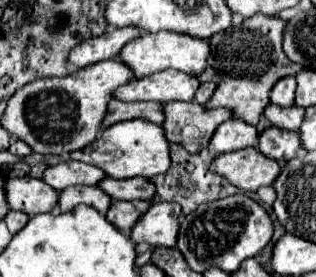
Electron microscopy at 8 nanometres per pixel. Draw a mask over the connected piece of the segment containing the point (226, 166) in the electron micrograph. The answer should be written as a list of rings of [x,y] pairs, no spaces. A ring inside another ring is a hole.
[[[242,148],[226,156],[218,156],[212,162],[212,170],[222,174],[230,184],[240,190],[258,190],[260,186],[272,186],[282,172],[276,160],[262,156],[254,148]]]

